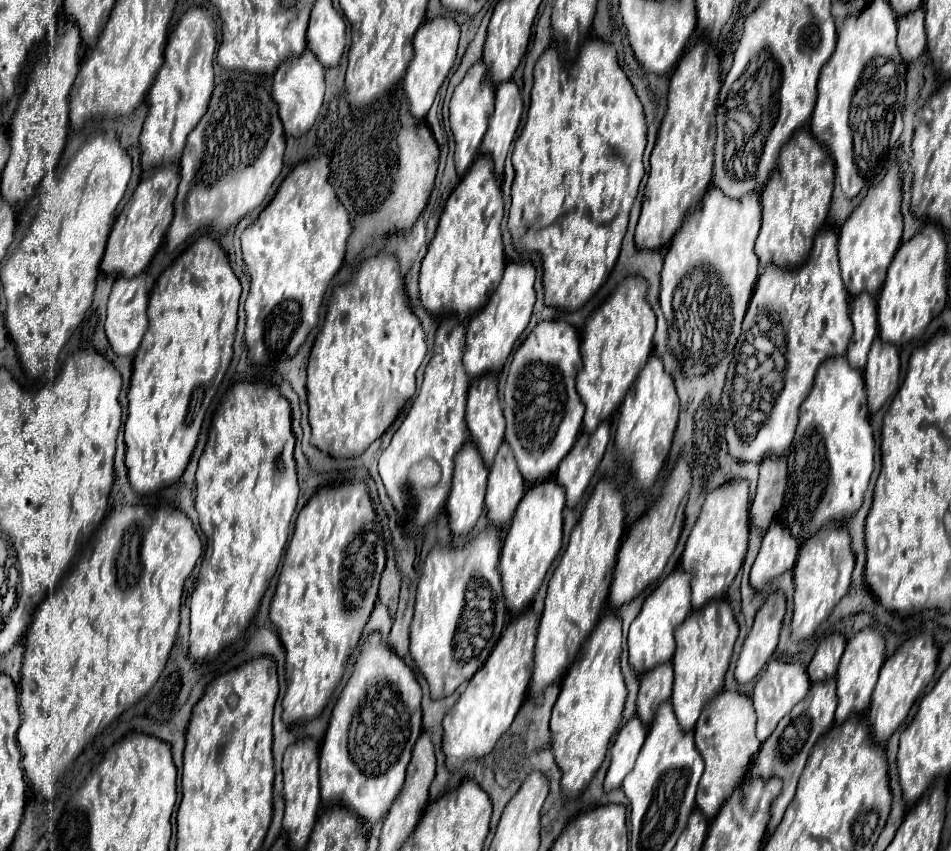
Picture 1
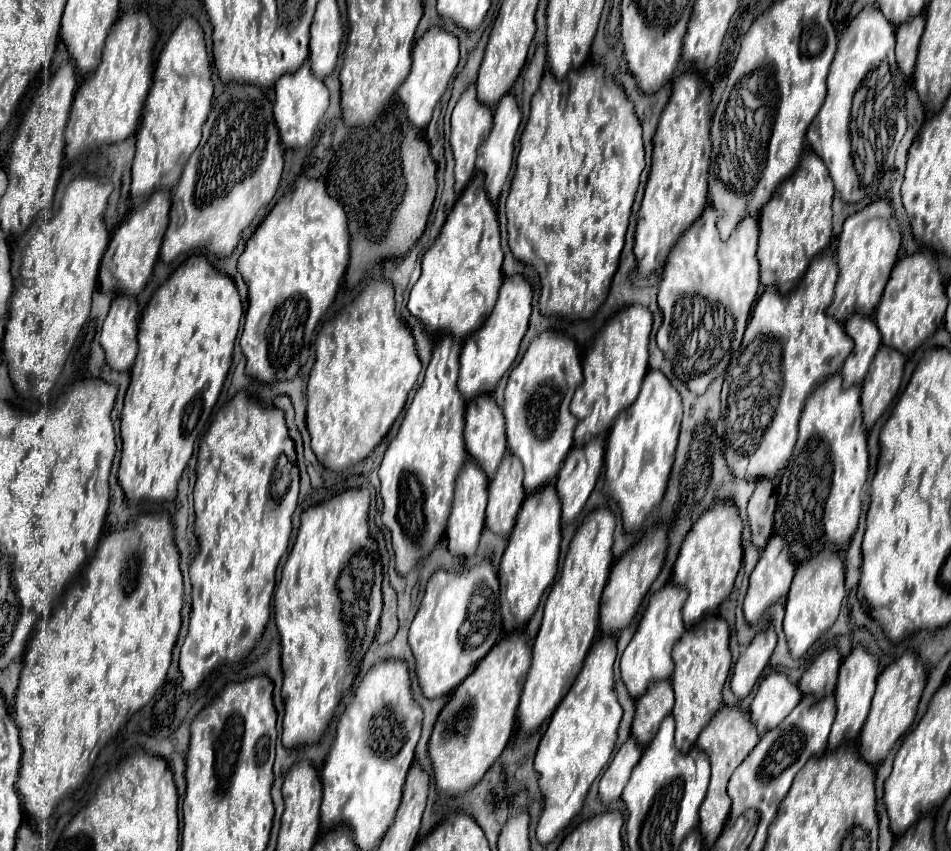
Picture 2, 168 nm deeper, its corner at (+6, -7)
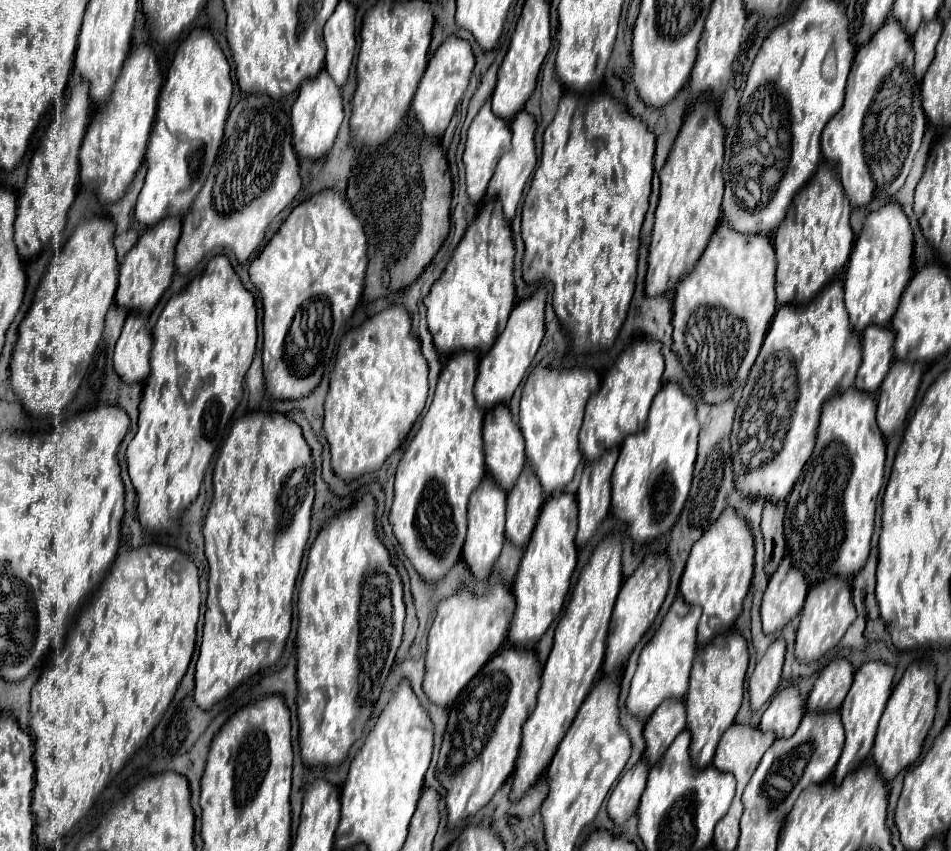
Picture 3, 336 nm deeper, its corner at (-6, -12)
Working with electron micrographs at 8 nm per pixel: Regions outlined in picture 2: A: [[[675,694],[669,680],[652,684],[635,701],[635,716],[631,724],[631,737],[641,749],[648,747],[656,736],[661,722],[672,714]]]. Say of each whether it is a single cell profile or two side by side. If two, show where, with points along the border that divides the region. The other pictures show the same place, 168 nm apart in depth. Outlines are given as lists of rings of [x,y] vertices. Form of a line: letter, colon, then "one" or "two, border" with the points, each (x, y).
A: one

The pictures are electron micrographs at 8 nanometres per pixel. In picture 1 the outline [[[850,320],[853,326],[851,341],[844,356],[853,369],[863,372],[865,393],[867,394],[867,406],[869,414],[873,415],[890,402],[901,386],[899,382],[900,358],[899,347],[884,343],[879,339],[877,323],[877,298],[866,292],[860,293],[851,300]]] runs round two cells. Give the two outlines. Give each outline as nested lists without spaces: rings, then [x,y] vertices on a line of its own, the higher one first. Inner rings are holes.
[[[866,292],[851,300],[850,320],[853,326],[851,341],[844,356],[853,369],[863,372],[871,343],[879,334],[877,298]]]
[[[876,336],[863,370],[869,414],[873,415],[890,402],[901,386],[899,382],[899,347],[884,343]]]

